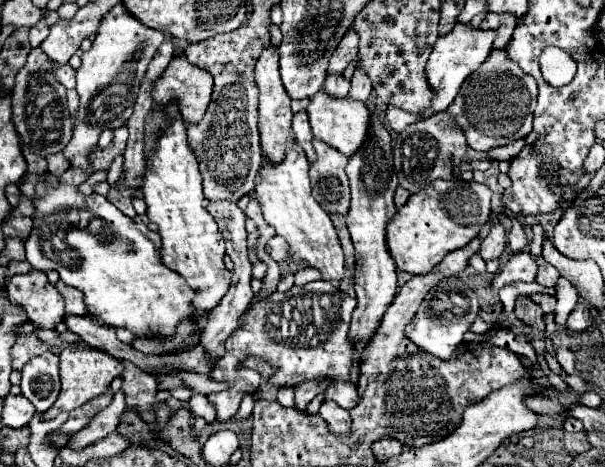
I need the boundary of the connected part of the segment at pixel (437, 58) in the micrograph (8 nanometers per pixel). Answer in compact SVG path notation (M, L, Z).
M456 24L450 34L440 36L436 40L434 50L432 50L428 64L426 64L426 78L428 78L428 86L432 88L434 96L430 100L430 108L422 110L422 118L438 114L452 104L462 82L488 58L490 50L492 50L492 42L494 42L494 32L472 30L470 26L460 26L460 24Z

